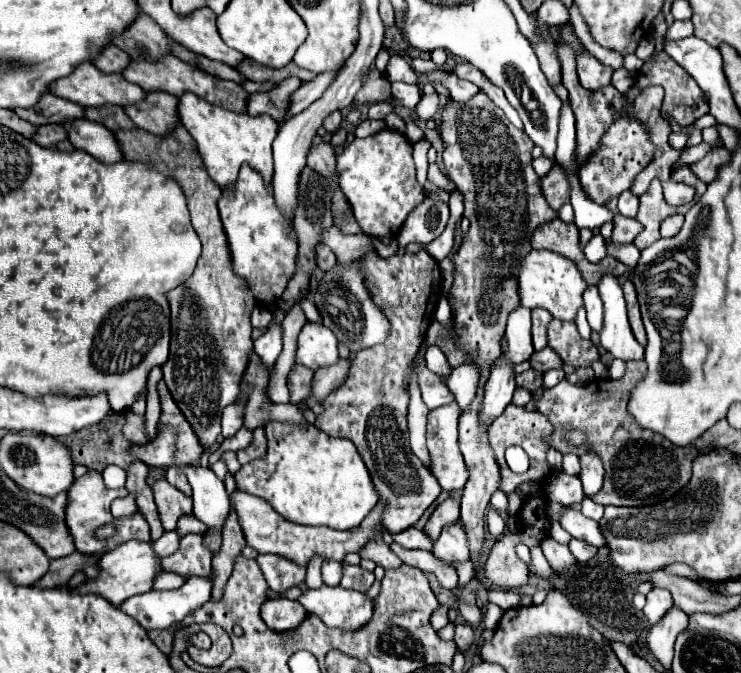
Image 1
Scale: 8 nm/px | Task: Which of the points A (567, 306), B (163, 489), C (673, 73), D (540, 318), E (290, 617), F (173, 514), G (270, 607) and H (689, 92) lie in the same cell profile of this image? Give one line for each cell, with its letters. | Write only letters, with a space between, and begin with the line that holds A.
A
B F
C H
D
E G

